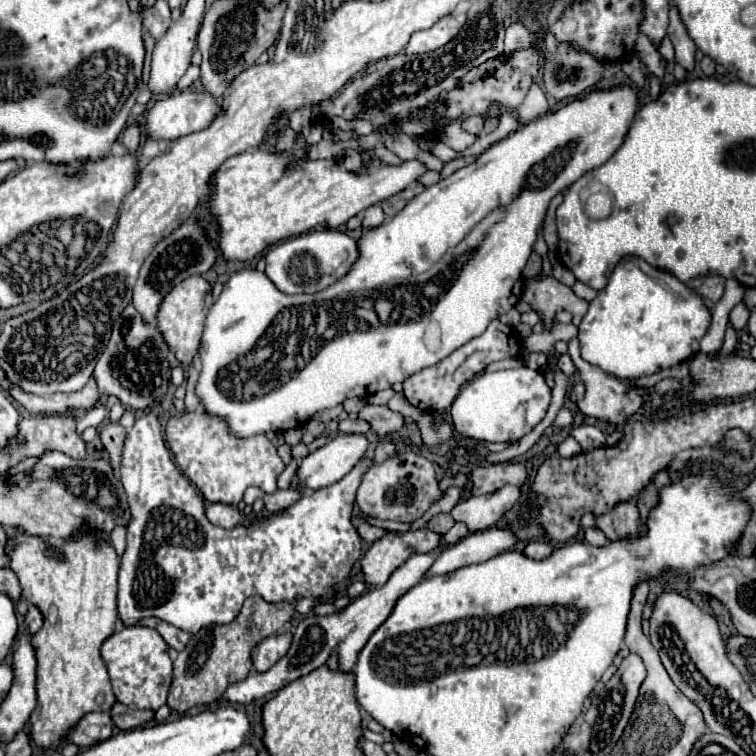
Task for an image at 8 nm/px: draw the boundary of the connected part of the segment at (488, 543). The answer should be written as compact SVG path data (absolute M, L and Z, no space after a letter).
M511 525L469 533L457 545L451 545L449 549L439 553L439 557L433 563L427 577L445 575L449 571L455 571L455 569L461 569L467 565L483 563L503 551L509 551L515 543L517 543L517 535Z

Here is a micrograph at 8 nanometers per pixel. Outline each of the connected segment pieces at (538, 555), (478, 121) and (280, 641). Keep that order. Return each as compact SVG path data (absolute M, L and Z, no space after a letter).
M533 541L533 543L529 543L527 547L525 547L525 555L527 557L531 557L531 559L545 559L547 555L551 555L551 545L549 543L539 543L539 541Z
M473 115L473 117L465 117L461 125L463 125L463 129L465 129L467 133L479 135L479 133L483 131L483 127L485 127L485 119L479 117L479 115Z
M279 633L279 635L271 635L263 641L259 641L251 653L255 669L267 671L269 667L273 667L289 651L291 639L293 639L291 633Z

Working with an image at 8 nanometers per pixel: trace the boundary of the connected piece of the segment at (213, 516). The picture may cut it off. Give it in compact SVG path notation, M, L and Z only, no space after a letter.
M207 503L205 515L213 525L219 525L223 529L231 529L243 521L243 515L235 507L225 503Z

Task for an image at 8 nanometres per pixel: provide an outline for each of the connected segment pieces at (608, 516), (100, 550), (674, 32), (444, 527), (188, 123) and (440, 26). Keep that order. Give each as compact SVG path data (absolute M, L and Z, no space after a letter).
M633 501L617 503L611 511L597 515L597 527L605 533L607 539L621 539L639 531L639 511Z
M81 525L63 545L57 545L53 555L45 555L47 541L43 537L27 535L23 529L15 529L7 535L5 553L9 557L9 567L17 573L21 581L23 595L41 611L43 627L31 637L31 645L35 649L37 659L37 707L31 713L31 737L39 747L57 747L61 739L77 725L77 721L91 711L107 713L111 705L117 701L111 691L111 681L107 667L101 659L101 645L115 633L117 623L117 571L119 561L117 553L111 545L111 539L91 529L89 525Z
M671 7L669 13L669 31L667 31L673 47L675 47L675 61L685 67L687 71L693 71L695 67L695 43L691 43L681 19L679 19L679 11L675 11L675 7Z
M439 514L429 521L427 527L440 535L444 535L454 524L455 521L450 514Z
M181 91L171 95L171 99L157 101L155 107L149 109L147 135L153 139L169 139L169 141L179 139L195 131L207 129L219 113L221 113L221 103L215 97L211 97L207 91Z
M461 11L459 15L457 13L447 15L447 17L439 19L439 23L435 23L431 29L417 31L415 35L411 35L405 53L413 55L413 53L435 51L435 49L443 47L445 43L449 43L463 25L465 25L465 11Z

